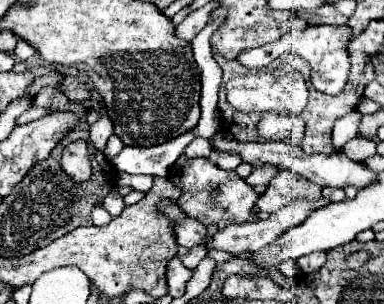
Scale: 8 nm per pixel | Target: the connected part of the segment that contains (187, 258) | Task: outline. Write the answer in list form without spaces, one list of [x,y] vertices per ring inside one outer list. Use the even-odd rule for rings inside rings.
[[[202,246],[190,248],[190,252],[188,252],[188,254],[182,254],[180,260],[182,260],[182,264],[184,264],[186,268],[194,268],[194,266],[206,256],[206,252],[208,252],[208,248],[202,248]]]

